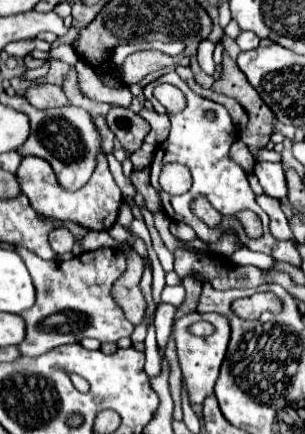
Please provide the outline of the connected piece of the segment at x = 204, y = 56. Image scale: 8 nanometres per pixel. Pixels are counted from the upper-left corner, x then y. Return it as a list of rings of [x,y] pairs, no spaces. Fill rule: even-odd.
[[[201,41],[199,49],[197,49],[197,61],[201,65],[201,69],[209,75],[213,75],[215,71],[215,63],[213,63],[213,49],[215,49],[215,43],[211,41]]]

